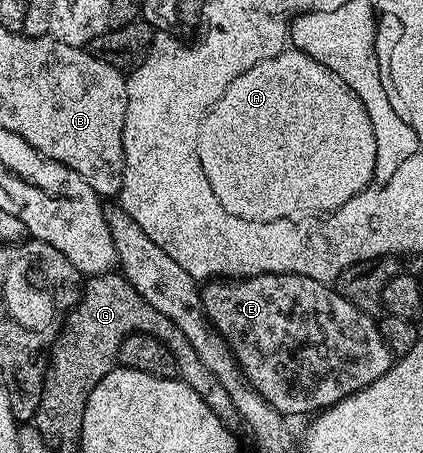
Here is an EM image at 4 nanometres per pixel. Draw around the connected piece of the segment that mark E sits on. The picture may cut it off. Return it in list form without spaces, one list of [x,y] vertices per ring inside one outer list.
[[[302,275],[225,277],[220,281],[206,282],[200,292],[200,297],[206,319],[211,324],[212,330],[219,336],[220,342],[228,348],[233,359],[236,360],[236,366],[239,368],[244,382],[252,387],[267,405],[275,408],[278,415],[282,417],[305,415],[308,411],[320,413],[332,403],[337,403],[338,400],[345,399],[351,393],[366,387],[372,381],[378,380],[383,373],[389,371],[393,362],[393,354],[389,347],[383,343],[381,334],[378,333],[377,323],[370,316],[363,314],[358,307],[351,305],[351,301],[344,299],[332,286],[315,281],[311,277],[303,277]]]

